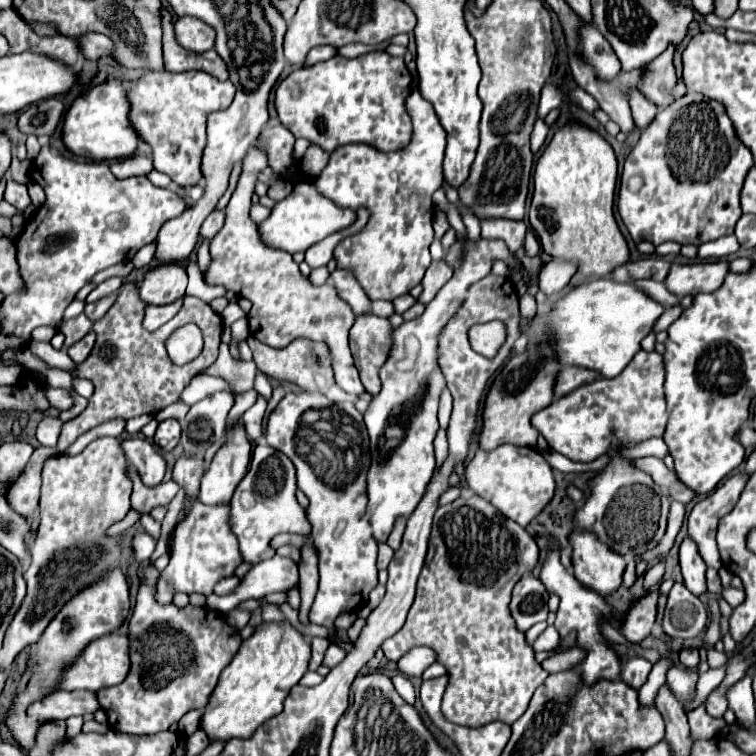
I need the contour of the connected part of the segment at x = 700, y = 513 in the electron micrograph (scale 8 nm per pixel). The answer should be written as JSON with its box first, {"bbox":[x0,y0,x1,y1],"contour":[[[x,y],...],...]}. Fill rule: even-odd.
{"bbox":[688,472,750,568],"contour":[[[736,472],[730,478],[726,478],[716,490],[712,490],[708,496],[704,496],[700,502],[694,504],[690,516],[688,516],[688,534],[698,544],[698,552],[706,566],[720,568],[720,554],[716,548],[716,528],[722,514],[728,514],[732,506],[738,502],[740,492],[744,490],[750,474]]]}

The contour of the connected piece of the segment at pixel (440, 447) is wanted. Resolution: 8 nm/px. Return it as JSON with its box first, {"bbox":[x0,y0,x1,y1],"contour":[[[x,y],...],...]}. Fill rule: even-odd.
{"bbox":[434,434,448,466],"contour":[[[438,434],[438,436],[434,438],[434,452],[436,452],[436,466],[440,466],[440,464],[444,462],[444,458],[446,458],[446,452],[448,452],[444,434]]]}

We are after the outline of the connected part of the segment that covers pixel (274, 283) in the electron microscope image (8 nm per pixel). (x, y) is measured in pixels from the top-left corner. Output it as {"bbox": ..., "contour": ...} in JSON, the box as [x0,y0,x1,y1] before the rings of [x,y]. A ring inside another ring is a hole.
{"bbox":[204,142,366,398],"contour":[[[254,142],[254,146],[250,146],[250,152],[246,152],[246,158],[242,160],[242,174],[238,186],[226,206],[226,224],[210,242],[212,264],[204,280],[206,284],[214,284],[214,286],[224,284],[228,290],[252,302],[248,324],[250,324],[250,334],[256,340],[272,348],[284,348],[296,338],[326,342],[334,356],[332,366],[334,366],[336,384],[344,392],[358,398],[366,390],[360,382],[358,370],[354,366],[348,348],[348,330],[354,324],[356,318],[354,312],[350,310],[350,306],[346,306],[346,302],[342,302],[342,298],[338,298],[338,292],[334,290],[332,284],[314,286],[308,278],[302,276],[298,264],[292,260],[290,254],[262,244],[262,236],[258,234],[258,224],[250,218],[256,176],[266,166],[268,166],[266,152]]]}

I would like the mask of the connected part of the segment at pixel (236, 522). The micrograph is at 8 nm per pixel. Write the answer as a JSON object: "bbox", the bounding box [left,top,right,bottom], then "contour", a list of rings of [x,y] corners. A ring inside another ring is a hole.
{"bbox":[230,444,310,564],"contour":[[[256,444],[250,460],[250,470],[238,484],[232,500],[230,524],[240,542],[240,552],[244,562],[258,564],[274,556],[270,548],[270,538],[280,532],[294,534],[310,534],[310,522],[306,520],[306,512],[296,502],[296,470],[286,454],[274,450],[268,444]]]}

